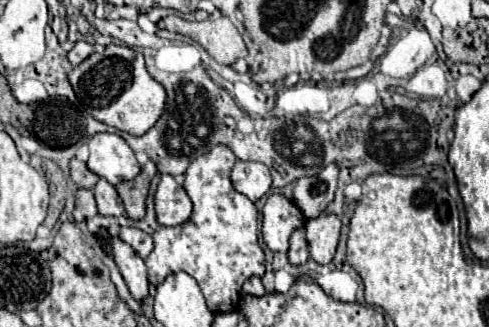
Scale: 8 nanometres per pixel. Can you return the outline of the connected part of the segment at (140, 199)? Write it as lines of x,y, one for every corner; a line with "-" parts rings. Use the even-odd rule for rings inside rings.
149,161
147,165
143,165
141,173
135,179
121,181
115,187
117,193
119,193
119,197
123,199
125,213
127,213
129,219
139,221
139,219
145,217
145,199
147,199
150,181
155,173
157,173
155,163

